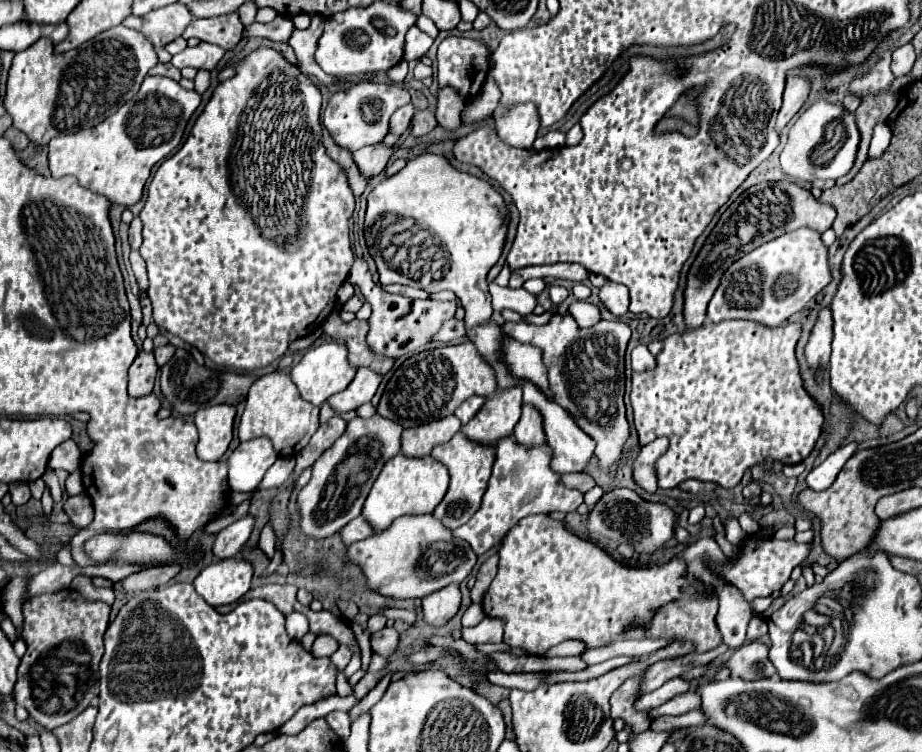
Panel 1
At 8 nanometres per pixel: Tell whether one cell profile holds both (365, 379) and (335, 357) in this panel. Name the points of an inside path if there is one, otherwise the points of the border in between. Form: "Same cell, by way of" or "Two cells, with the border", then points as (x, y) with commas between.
Two cells, with the border (326, 402), (331, 396), (344, 391), (348, 387), (356, 376), (357, 370)

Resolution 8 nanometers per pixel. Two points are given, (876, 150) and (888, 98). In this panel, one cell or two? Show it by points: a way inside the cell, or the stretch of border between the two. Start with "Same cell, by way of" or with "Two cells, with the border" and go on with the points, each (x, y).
Two cells, with the border (869, 158), (868, 151), (870, 149), (870, 143), (874, 127), (882, 123), (888, 124)

